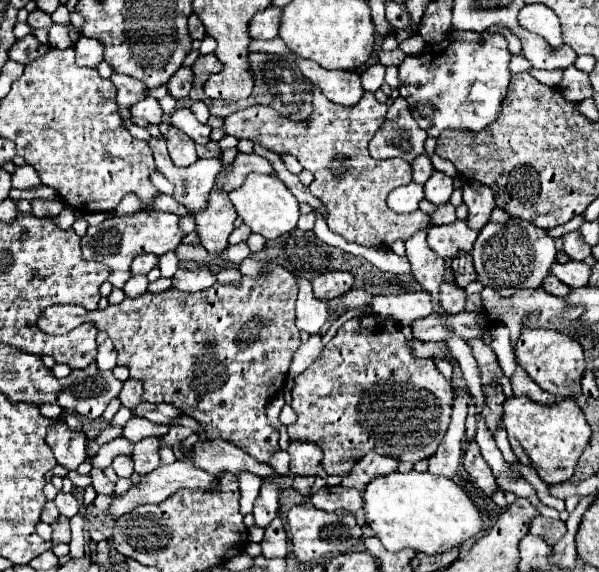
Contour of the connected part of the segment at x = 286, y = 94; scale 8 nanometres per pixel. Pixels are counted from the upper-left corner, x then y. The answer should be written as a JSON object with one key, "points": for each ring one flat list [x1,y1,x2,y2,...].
{"points":[[252,53,250,55,250,67,254,71,254,91,252,91,252,95,246,101,238,101,238,103,226,103,226,101,206,99,206,103,210,105,210,111,214,115,226,117,226,115,234,113,238,109,246,109,246,107,256,105,256,103,270,105,280,115,288,115,292,119,306,119,310,115,312,81,302,75,302,71,298,69,298,65,294,61,284,59,280,55,272,55,272,53]]}

